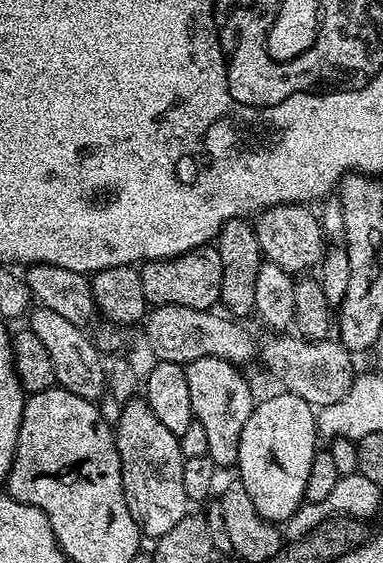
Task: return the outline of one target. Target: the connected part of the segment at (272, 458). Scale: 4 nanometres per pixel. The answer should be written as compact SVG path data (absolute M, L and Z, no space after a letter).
M277 393L263 402L261 399L252 416L248 416L248 424L244 424L244 432L240 432L236 473L248 496L252 496L256 512L270 522L284 524L303 505L308 471L312 468L320 435L315 422L315 407L295 394Z

